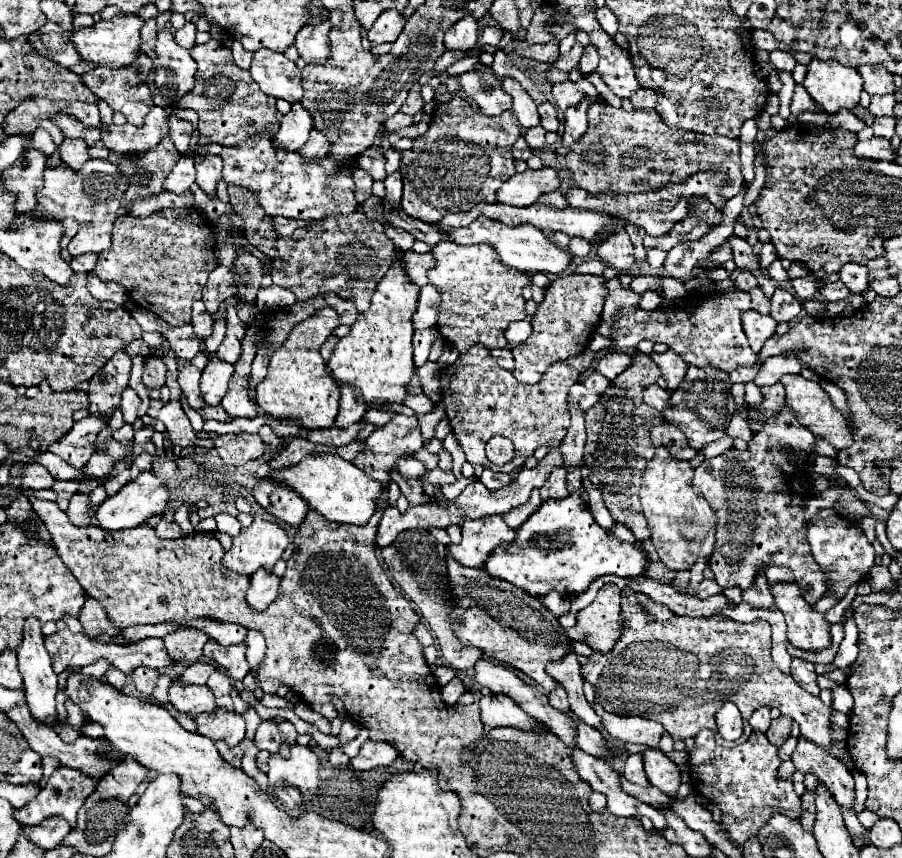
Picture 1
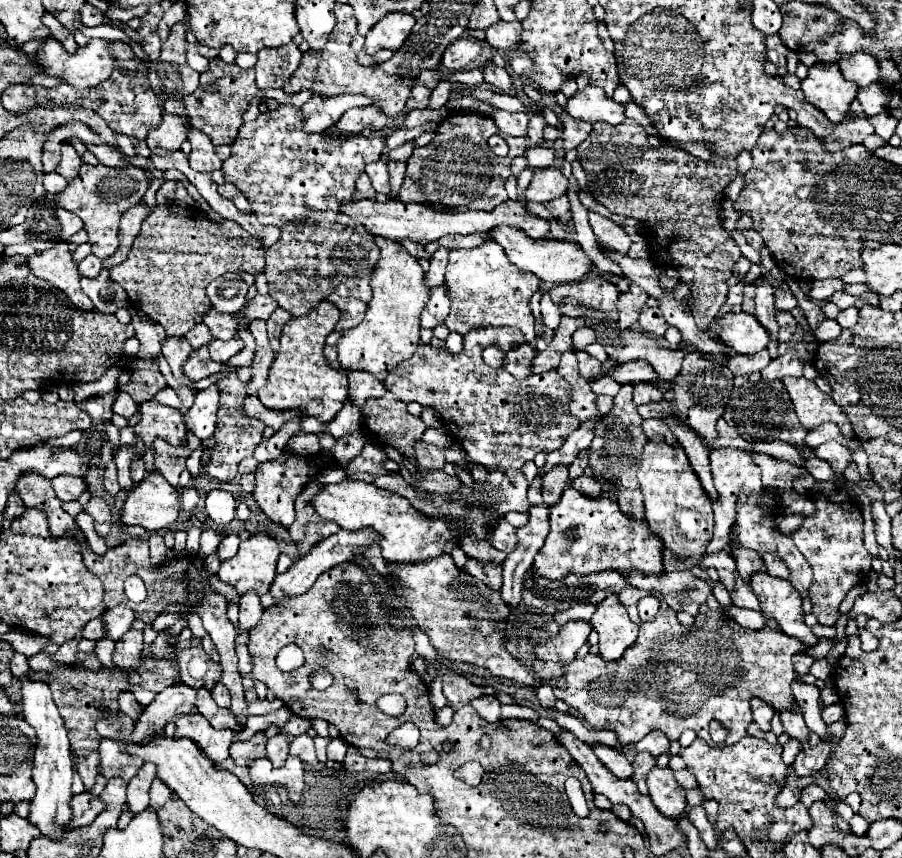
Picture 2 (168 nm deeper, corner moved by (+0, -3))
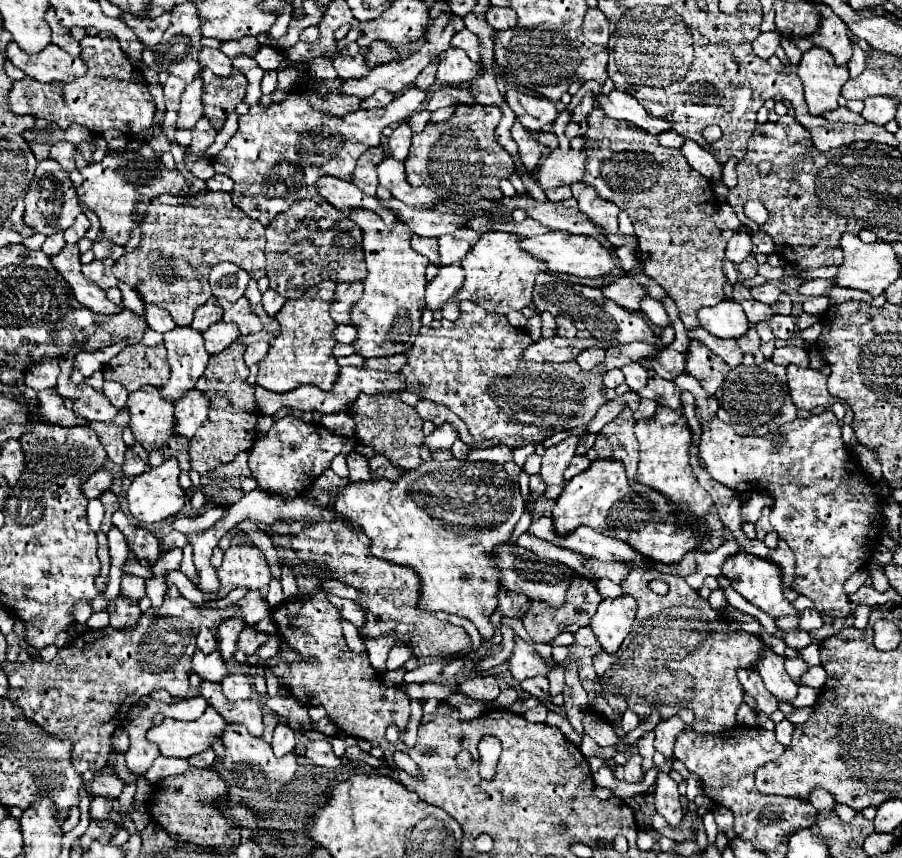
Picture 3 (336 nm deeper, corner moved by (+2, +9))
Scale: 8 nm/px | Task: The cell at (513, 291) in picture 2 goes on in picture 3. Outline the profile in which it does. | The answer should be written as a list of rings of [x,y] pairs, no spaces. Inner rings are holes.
[[[485,232],[475,242],[475,246],[461,258],[461,268],[465,270],[463,288],[455,292],[455,296],[445,304],[443,318],[457,320],[459,304],[463,300],[471,300],[481,308],[497,314],[509,314],[511,310],[523,310],[531,302],[531,292],[537,274],[547,272],[547,264],[541,260],[527,256],[527,252],[519,252],[519,236],[507,232]]]

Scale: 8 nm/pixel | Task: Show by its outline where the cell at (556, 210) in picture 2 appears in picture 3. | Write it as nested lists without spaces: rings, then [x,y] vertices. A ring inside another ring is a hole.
[[[569,186],[551,188],[551,190],[547,190],[545,194],[547,194],[547,198],[549,198],[551,202],[561,202],[561,200],[565,200],[565,198],[571,198],[571,188],[569,188]]]

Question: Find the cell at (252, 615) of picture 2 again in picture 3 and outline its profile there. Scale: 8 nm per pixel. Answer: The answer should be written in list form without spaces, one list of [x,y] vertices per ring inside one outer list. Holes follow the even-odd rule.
[[[233,616],[229,620],[223,620],[219,624],[219,640],[221,640],[221,656],[223,660],[229,660],[235,654],[235,644],[239,638],[239,632],[245,628],[245,620],[241,616]]]

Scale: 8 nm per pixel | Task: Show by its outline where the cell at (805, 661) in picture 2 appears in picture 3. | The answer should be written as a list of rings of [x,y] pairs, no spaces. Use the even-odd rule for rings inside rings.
[[[791,630],[787,636],[785,636],[785,644],[787,648],[793,648],[793,650],[803,650],[811,644],[811,638],[807,632],[803,630]]]

